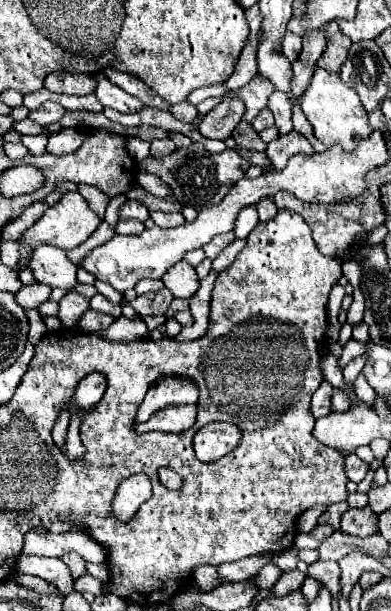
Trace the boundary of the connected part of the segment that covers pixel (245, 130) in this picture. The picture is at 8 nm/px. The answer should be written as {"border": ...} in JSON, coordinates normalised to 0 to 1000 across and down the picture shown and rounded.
{"border":[[[614,200],[614,203],[598,209],[593,226],[598,226],[598,232],[604,232],[614,242],[634,242],[634,245],[655,245],[655,249],[675,249],[675,245],[680,245],[680,236],[665,229],[660,216],[655,216],[634,200]]]}

